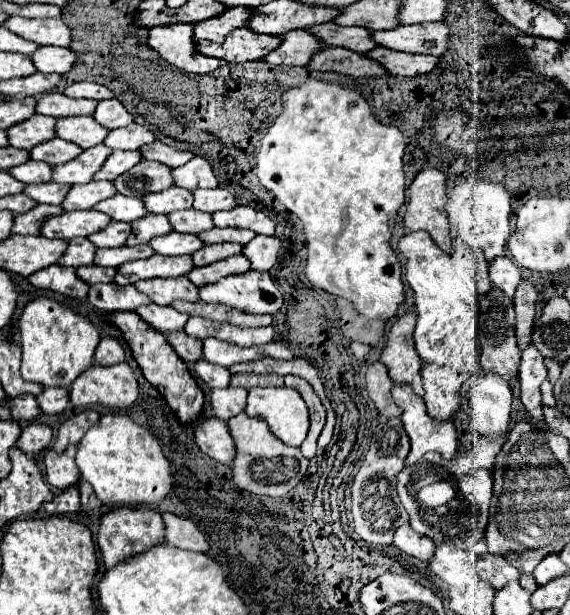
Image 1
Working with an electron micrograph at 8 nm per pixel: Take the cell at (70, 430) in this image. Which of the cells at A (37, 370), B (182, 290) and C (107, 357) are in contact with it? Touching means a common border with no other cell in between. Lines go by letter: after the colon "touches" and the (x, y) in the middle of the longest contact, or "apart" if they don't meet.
A: apart
B: apart
C: apart

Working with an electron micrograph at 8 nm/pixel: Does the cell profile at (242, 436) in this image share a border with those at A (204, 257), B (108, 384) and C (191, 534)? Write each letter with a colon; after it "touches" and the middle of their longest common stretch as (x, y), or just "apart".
A: apart
B: apart
C: apart

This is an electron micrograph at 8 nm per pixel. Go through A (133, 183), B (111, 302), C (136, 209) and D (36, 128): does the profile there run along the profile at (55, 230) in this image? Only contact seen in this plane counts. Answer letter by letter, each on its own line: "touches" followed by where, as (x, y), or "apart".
A: apart
B: apart
C: touches (104, 213)
D: apart

